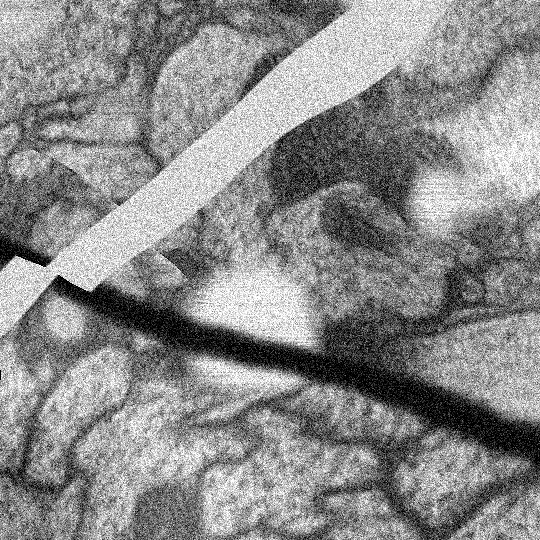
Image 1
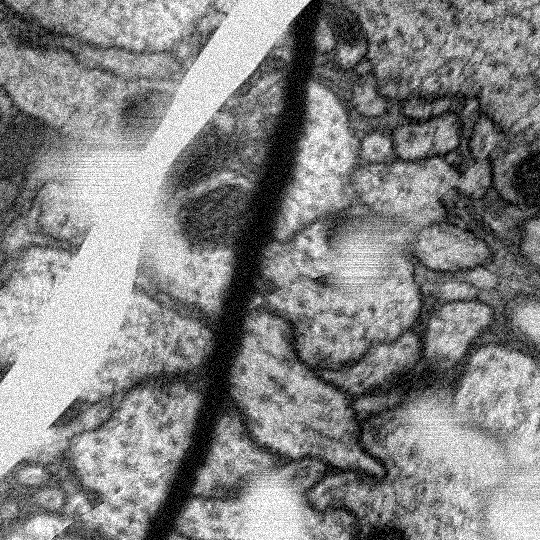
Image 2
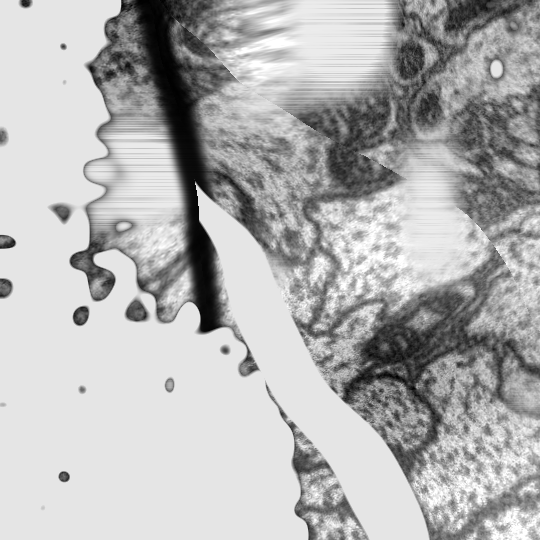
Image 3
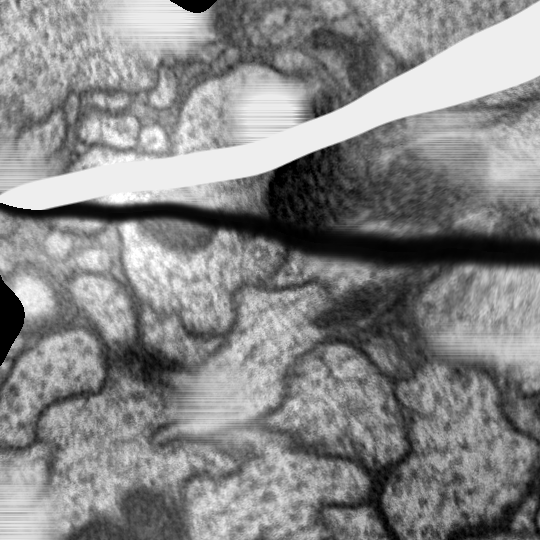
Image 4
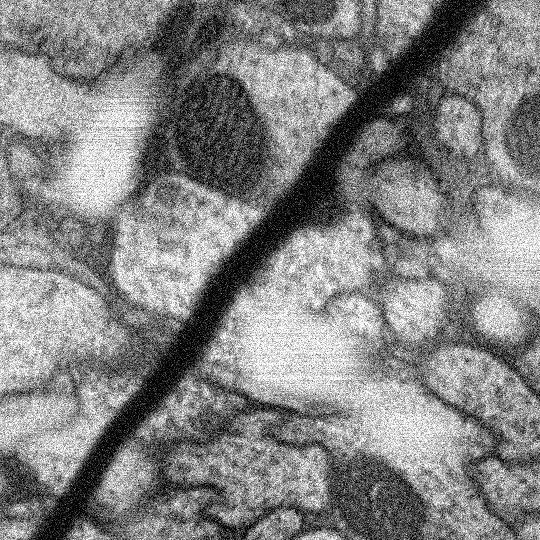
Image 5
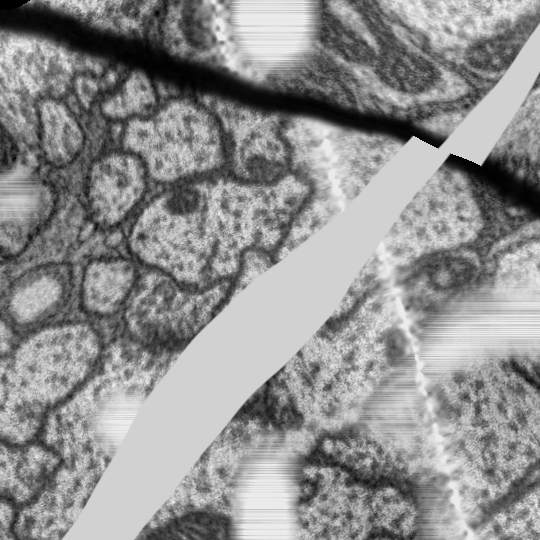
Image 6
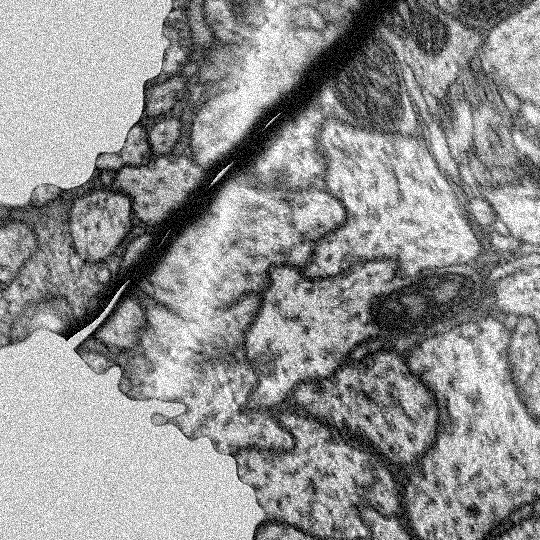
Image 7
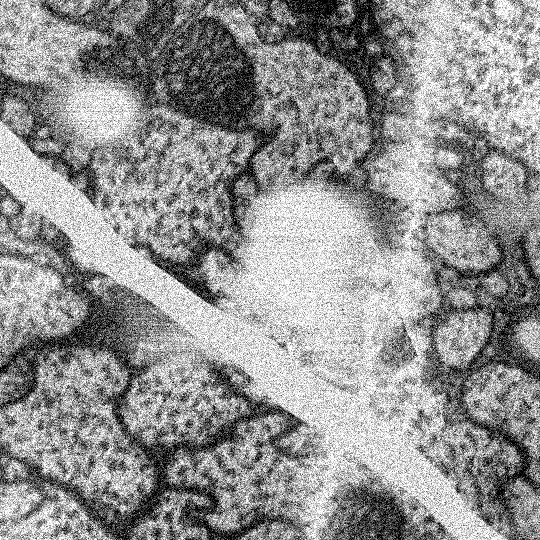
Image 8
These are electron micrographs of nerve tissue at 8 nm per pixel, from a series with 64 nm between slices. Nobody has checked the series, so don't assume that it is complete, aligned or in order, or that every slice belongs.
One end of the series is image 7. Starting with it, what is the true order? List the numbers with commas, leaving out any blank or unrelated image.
7, 6, 3, 5, 8, 1, 4, 2

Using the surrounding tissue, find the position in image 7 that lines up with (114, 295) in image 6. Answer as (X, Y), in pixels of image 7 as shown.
(121, 329)

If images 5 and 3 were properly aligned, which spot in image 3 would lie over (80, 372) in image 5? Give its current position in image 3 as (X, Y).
(493, 358)

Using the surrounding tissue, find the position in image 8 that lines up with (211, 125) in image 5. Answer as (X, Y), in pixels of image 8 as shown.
(194, 59)

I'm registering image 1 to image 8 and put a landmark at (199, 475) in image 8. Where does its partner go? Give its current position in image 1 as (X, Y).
(344, 471)

